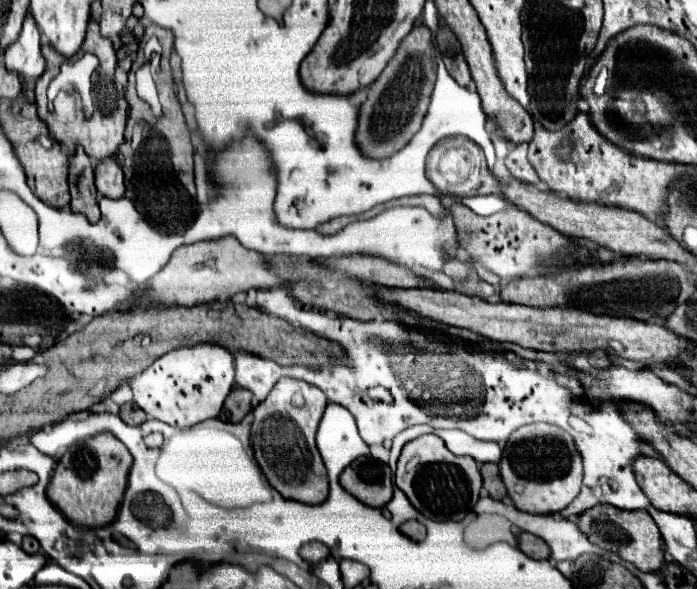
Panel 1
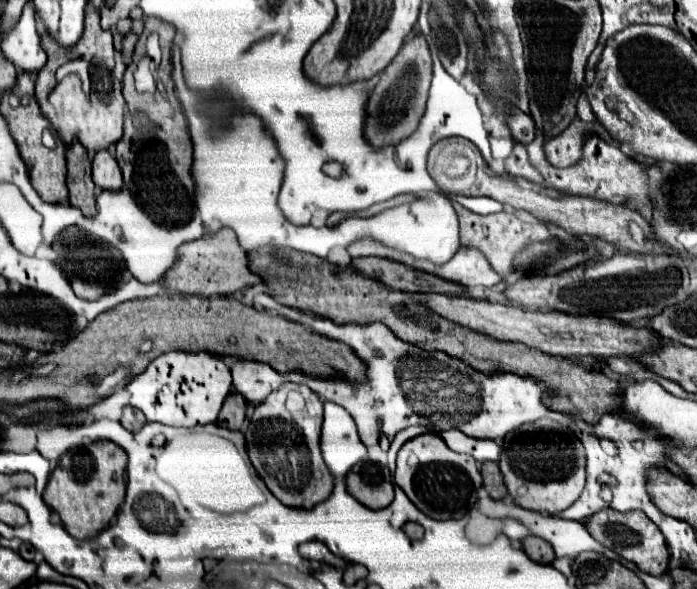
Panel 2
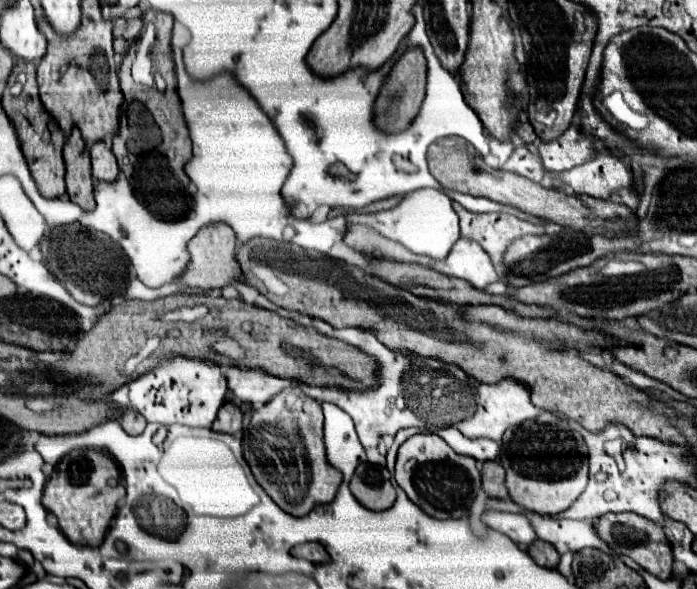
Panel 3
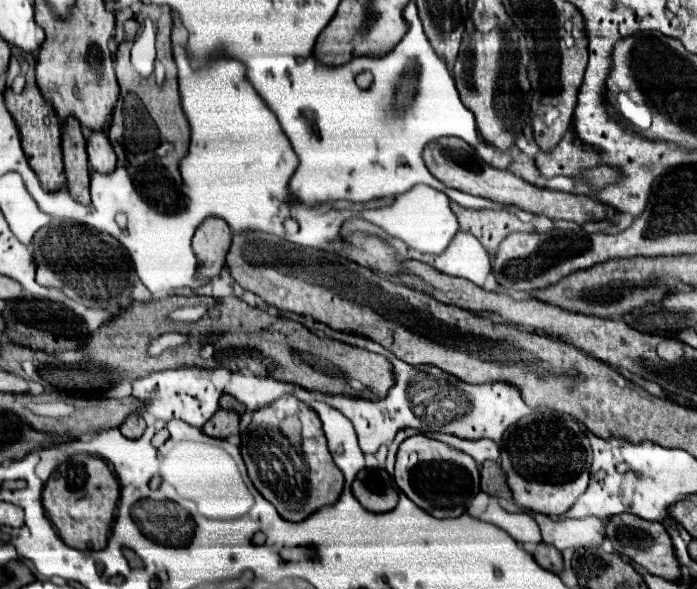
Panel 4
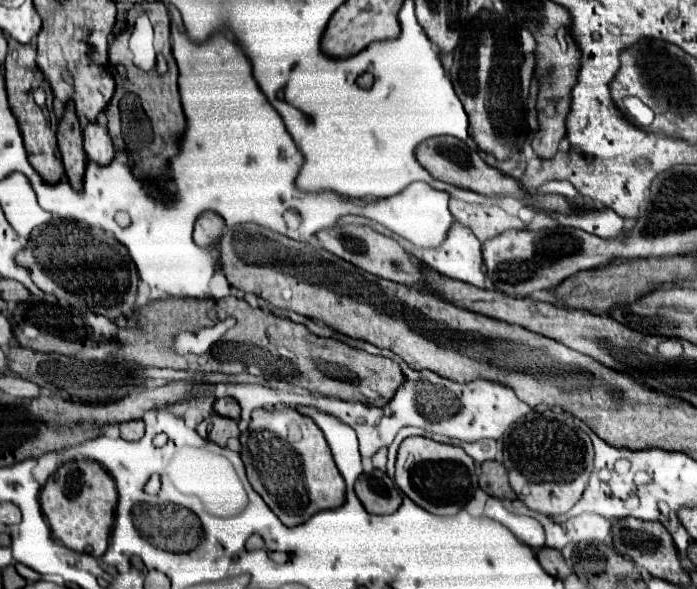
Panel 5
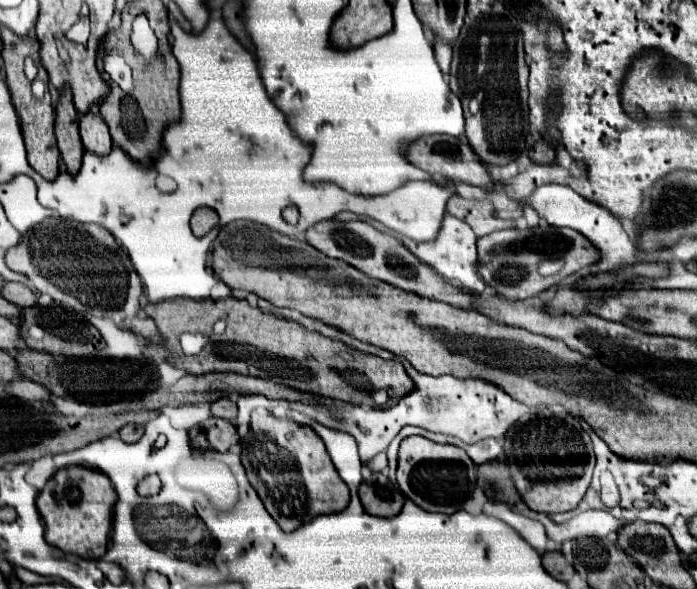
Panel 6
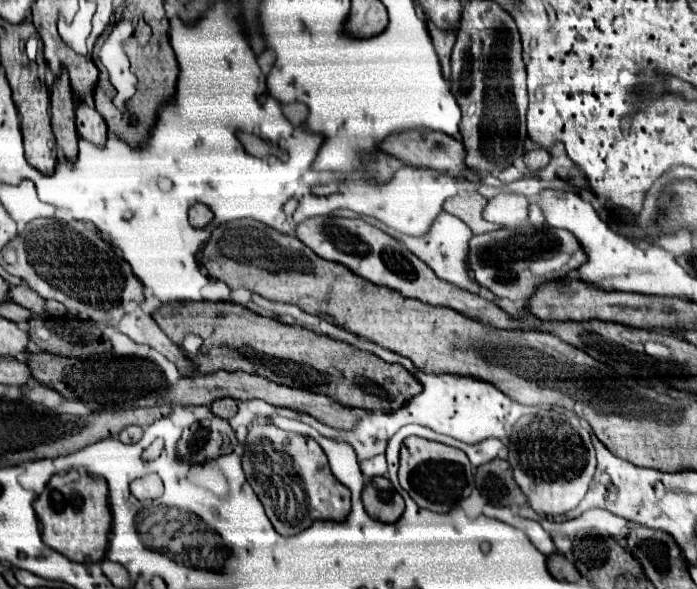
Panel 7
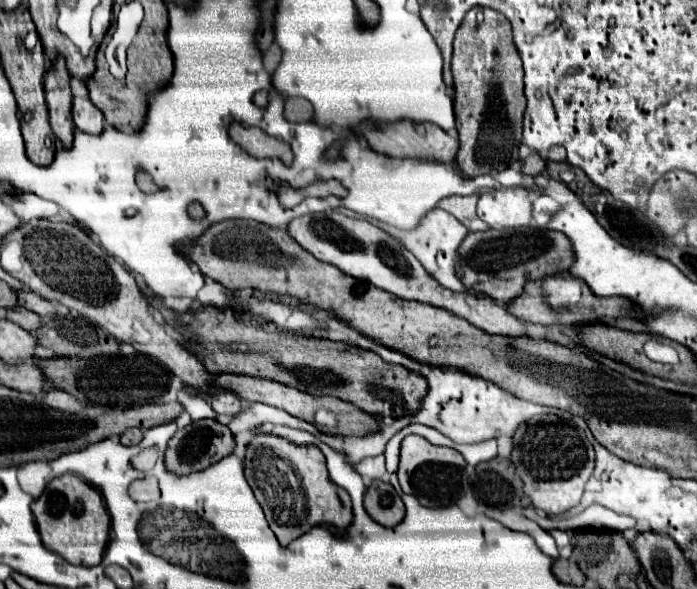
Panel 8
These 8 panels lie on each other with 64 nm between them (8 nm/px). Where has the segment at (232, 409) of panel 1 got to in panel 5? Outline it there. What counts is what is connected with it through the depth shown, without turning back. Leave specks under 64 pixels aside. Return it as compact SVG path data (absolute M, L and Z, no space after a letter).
M212 412L206 420L202 420L196 426L196 432L204 438L210 440L218 446L226 446L228 438L238 438L238 424L234 420L224 420L222 416L216 416L216 412Z

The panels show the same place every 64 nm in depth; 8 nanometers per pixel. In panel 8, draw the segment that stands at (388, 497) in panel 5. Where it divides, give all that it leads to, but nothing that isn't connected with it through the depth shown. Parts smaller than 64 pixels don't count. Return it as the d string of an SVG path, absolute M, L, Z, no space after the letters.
M372 482L364 496L364 508L372 520L392 528L404 518L404 504L396 490L384 482Z

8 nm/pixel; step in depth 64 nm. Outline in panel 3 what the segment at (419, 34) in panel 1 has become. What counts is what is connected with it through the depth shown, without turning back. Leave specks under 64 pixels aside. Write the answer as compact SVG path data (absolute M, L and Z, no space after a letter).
M414 48L408 50L390 70L386 84L376 100L376 126L382 128L384 132L402 132L404 128L408 128L408 124L416 118L416 112L424 100L424 84L426 84L426 60L424 54Z

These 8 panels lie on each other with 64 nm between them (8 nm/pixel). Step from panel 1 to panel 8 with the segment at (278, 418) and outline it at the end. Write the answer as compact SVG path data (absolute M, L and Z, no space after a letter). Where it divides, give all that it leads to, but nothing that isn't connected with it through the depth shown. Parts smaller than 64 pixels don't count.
M258 434L248 444L244 472L272 532L282 546L288 546L314 526L332 524L338 530L344 530L352 522L350 496L328 480L324 454L314 446L294 446L282 438Z

